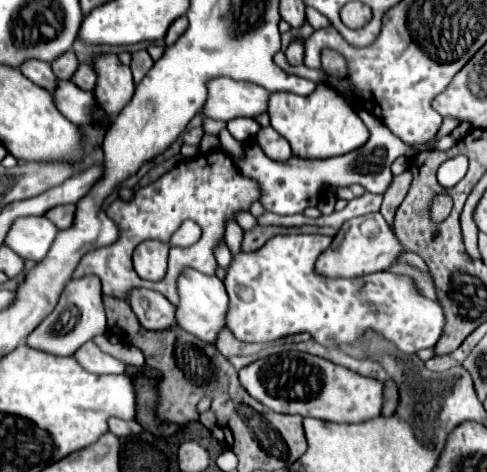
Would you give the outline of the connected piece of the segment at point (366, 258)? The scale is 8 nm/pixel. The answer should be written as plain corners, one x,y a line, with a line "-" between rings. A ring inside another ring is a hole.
380,212
368,214
364,218
368,218
368,220
360,222
360,226
355,226
358,223
354,218
342,225
336,234
336,238
334,238
334,244
332,244
336,250
326,250
316,262
316,270
320,274
352,278
352,276
364,276
364,274
372,274
372,272
382,272
382,270
388,270
392,264
396,264
398,258
406,252
404,246
400,244
400,240
396,238
396,234
392,232
392,228
388,226
388,222
382,218

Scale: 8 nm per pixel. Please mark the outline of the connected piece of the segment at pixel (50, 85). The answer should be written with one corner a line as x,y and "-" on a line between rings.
26,60
22,66
20,66
20,72
32,80
34,84
38,84
40,88
48,90
48,92
54,92
56,86
58,86
58,78
54,76
52,72
52,66
50,64
44,64
40,60

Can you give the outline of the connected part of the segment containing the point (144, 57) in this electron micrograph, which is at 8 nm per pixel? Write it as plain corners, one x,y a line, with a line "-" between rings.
140,50
140,52
134,52
132,54
130,68
132,68
132,74
134,74
134,82
136,84
140,84
140,80
148,74
148,70
152,68
152,64
154,64
154,60
150,58
150,54
146,50

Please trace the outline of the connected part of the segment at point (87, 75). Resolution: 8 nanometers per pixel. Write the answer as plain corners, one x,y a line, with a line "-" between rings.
80,64
76,74
72,76
72,82
80,86
82,90
94,90
96,88
96,70
92,64

